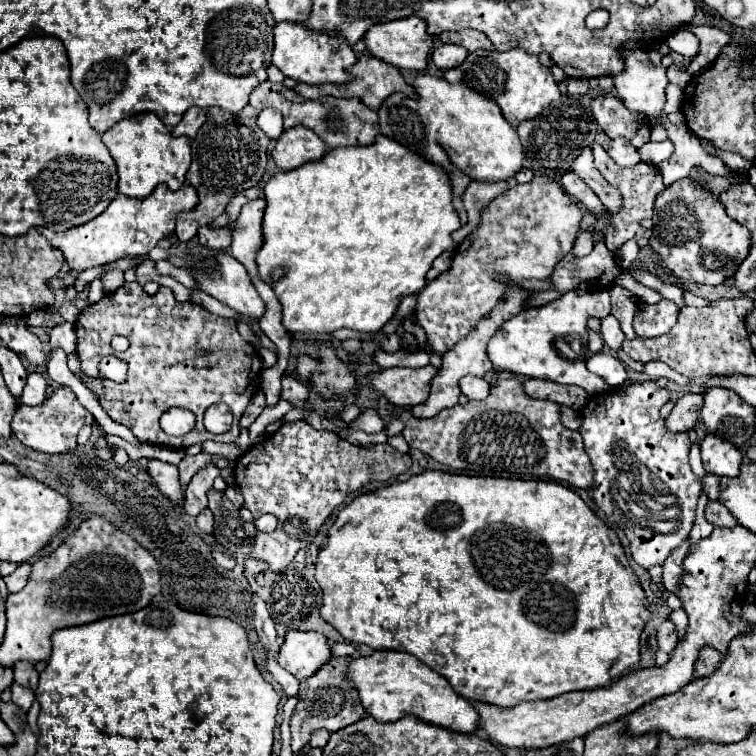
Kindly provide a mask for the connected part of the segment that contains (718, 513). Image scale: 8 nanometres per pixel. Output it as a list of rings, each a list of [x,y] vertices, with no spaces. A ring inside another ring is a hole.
[[[708,502],[706,504],[706,520],[712,524],[712,526],[720,526],[720,528],[732,528],[736,526],[738,522],[734,520],[734,516],[728,512],[726,506],[722,506],[720,502]]]

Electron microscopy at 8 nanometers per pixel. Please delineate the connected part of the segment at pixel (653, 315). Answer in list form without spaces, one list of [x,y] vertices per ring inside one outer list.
[[[660,300],[656,306],[644,304],[644,310],[638,310],[634,316],[634,330],[642,338],[660,336],[670,332],[678,318],[678,306],[672,300]]]

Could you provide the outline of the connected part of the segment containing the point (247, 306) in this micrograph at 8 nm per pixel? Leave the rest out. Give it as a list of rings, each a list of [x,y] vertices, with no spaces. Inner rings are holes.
[[[218,252],[216,260],[220,264],[216,272],[196,272],[200,288],[246,318],[262,318],[266,306],[264,300],[256,294],[256,288],[252,286],[246,268],[240,262],[236,262],[228,252]]]

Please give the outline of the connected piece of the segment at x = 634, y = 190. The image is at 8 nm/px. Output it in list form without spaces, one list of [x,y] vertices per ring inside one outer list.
[[[598,143],[592,145],[592,152],[594,156],[594,163],[600,174],[620,190],[620,194],[624,196],[624,206],[620,210],[620,214],[614,214],[610,216],[612,218],[612,224],[606,224],[602,218],[598,218],[596,222],[596,232],[600,234],[600,238],[604,238],[606,246],[612,250],[612,248],[620,248],[626,240],[636,240],[640,246],[648,244],[648,238],[650,238],[650,230],[644,230],[640,226],[640,220],[642,218],[652,218],[652,208],[654,208],[654,200],[656,196],[664,190],[664,184],[662,184],[662,174],[658,172],[656,166],[648,166],[646,162],[642,162],[642,166],[636,166],[636,168],[620,168],[610,156],[608,152],[600,146]]]

